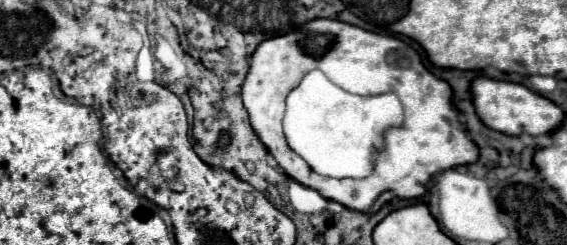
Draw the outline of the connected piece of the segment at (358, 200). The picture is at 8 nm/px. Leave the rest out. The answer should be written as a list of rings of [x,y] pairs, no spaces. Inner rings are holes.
[[[311,20],[297,32],[289,32],[289,34],[283,34],[283,36],[263,40],[253,52],[251,66],[249,66],[247,78],[243,82],[243,104],[249,112],[251,126],[253,126],[255,134],[267,146],[269,154],[277,160],[277,164],[285,170],[285,174],[289,178],[293,178],[295,182],[299,182],[307,188],[317,190],[327,200],[339,202],[339,204],[343,204],[351,210],[359,210],[359,212],[377,212],[385,202],[389,202],[395,196],[397,198],[419,198],[419,196],[425,194],[427,184],[435,174],[439,174],[443,170],[451,170],[451,168],[461,166],[461,164],[473,164],[479,156],[477,146],[473,144],[473,140],[465,132],[463,124],[459,122],[459,112],[455,110],[455,106],[451,102],[449,84],[445,80],[435,78],[421,64],[419,54],[409,44],[405,44],[403,40],[399,40],[395,35],[363,30],[359,26],[345,24],[341,20]],[[315,68],[329,74],[329,80],[333,84],[337,84],[339,88],[343,88],[351,94],[375,96],[375,94],[383,94],[383,92],[393,92],[393,94],[399,96],[399,100],[403,104],[405,122],[403,122],[401,128],[391,128],[391,130],[385,132],[385,150],[375,158],[375,170],[367,178],[337,180],[337,178],[321,176],[321,174],[309,170],[307,162],[301,156],[297,156],[285,142],[283,128],[281,128],[281,120],[283,120],[283,114],[285,114],[283,112],[285,110],[285,98],[301,82],[301,78],[307,72],[315,70]]]

